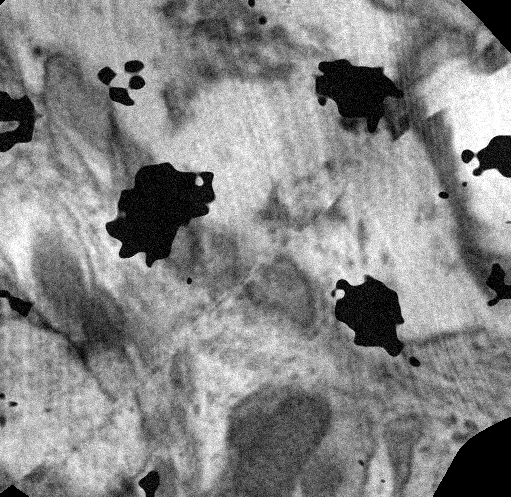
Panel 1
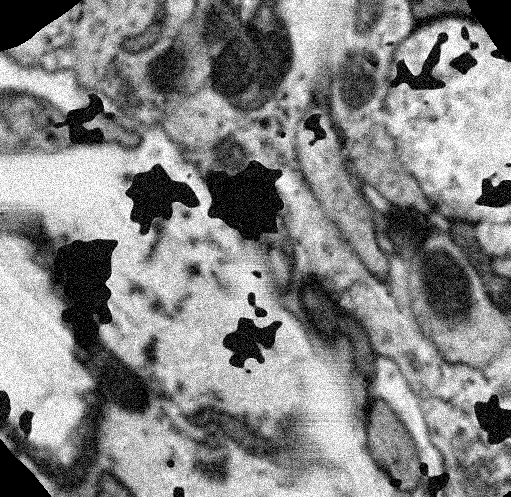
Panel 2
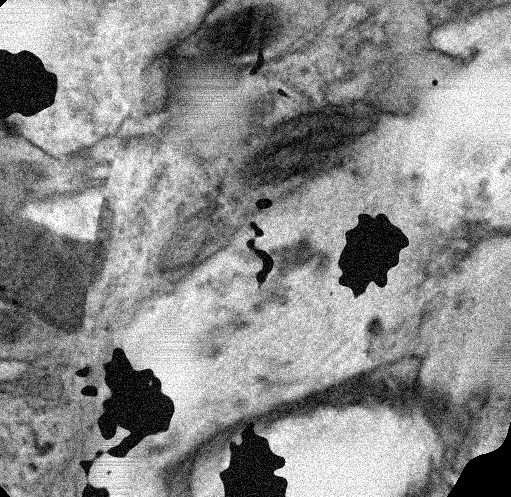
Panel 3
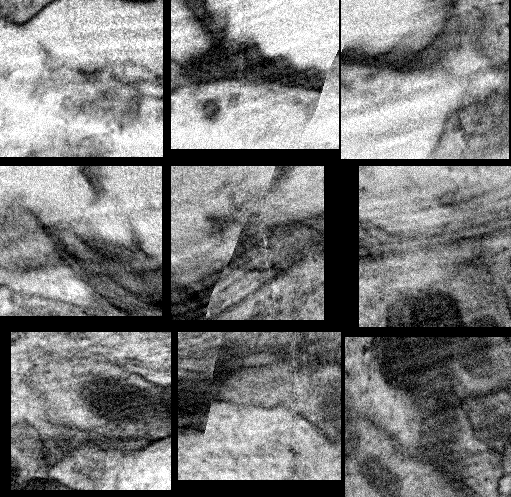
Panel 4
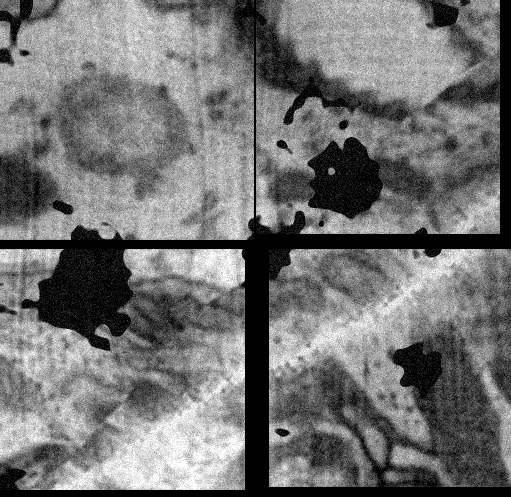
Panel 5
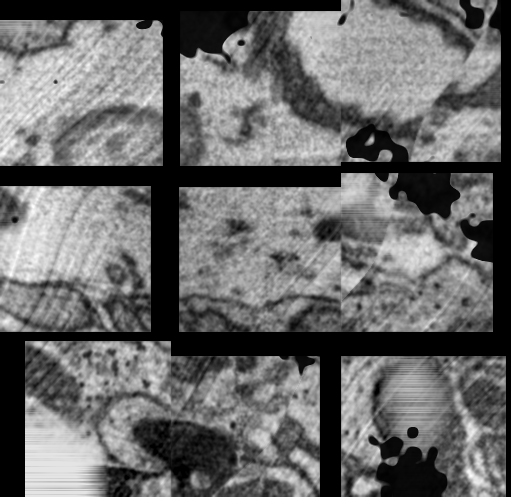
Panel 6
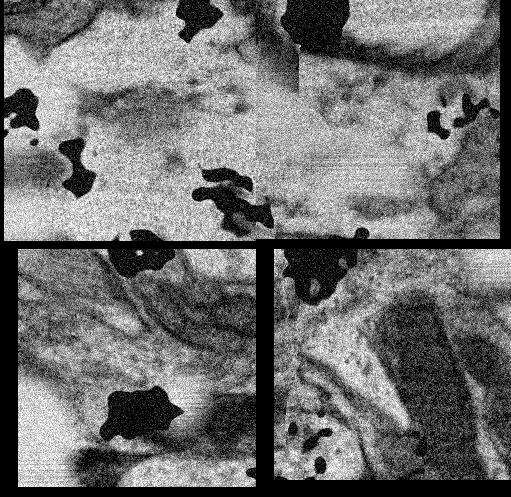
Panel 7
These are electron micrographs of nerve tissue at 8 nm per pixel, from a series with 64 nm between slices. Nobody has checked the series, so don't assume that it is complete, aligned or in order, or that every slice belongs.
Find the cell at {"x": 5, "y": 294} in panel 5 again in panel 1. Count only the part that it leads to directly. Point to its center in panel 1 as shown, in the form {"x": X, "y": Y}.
{"x": 92, "y": 114}

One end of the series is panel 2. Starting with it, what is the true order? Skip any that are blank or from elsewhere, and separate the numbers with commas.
2, 4, 1, 3, 7, 6, 5

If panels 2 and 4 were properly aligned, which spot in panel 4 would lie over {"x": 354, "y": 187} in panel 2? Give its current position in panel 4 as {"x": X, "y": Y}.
{"x": 263, "y": 348}

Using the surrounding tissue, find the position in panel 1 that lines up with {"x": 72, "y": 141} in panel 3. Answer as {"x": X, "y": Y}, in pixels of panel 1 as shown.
{"x": 138, "y": 431}

